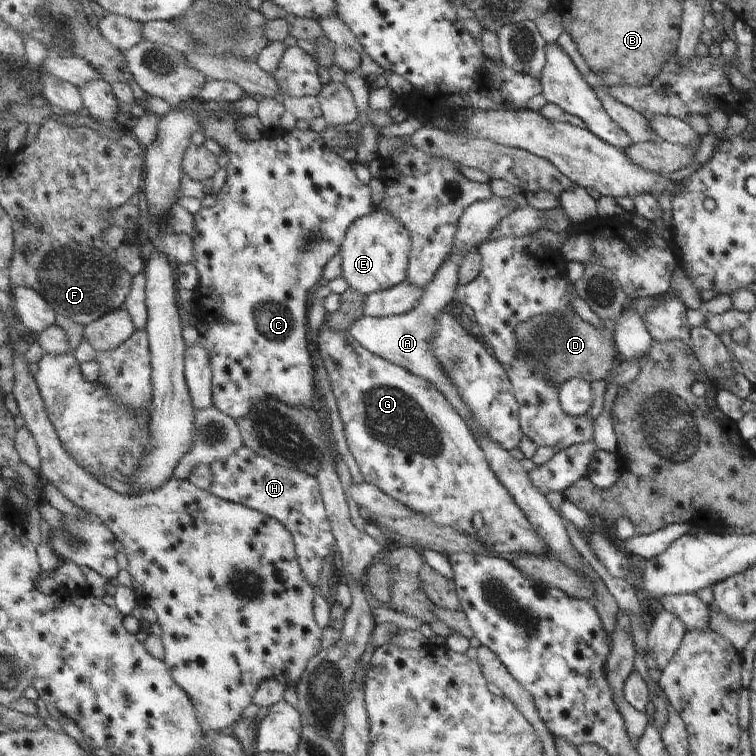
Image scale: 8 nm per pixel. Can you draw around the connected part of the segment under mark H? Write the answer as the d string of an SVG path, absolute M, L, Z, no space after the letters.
M243 446L233 456L210 465L214 475L211 488L218 498L244 505L278 519L294 536L296 554L299 554L301 572L313 590L320 585L321 570L326 565L325 558L338 551L338 543L324 501L318 479L298 469L281 467L272 459L259 455L250 447Z

